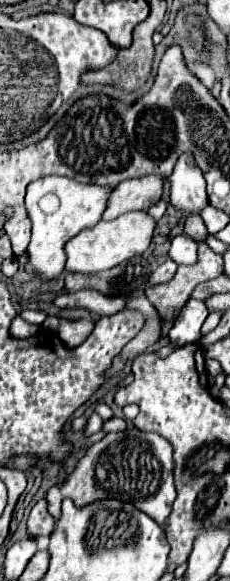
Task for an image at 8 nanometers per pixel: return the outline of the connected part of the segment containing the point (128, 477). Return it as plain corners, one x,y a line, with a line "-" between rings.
138,428
106,434
100,442
86,450
72,474
60,486
52,486
48,490
48,512
54,518
60,516
64,498
72,498
76,506
86,506
100,498
120,498
132,502
136,508
144,510
152,520
164,526
176,498
172,482
172,446
158,434
146,434

